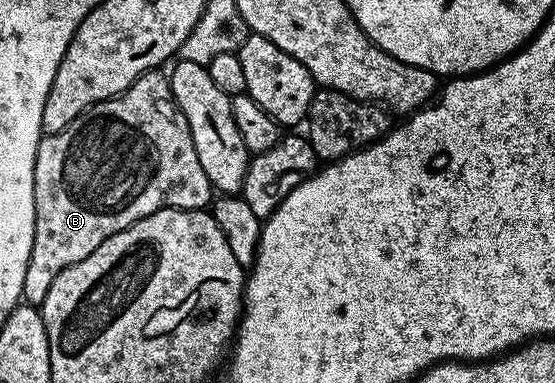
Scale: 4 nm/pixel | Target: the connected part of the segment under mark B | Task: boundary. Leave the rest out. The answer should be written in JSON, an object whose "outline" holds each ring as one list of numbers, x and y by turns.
{"outline":[[162,69,145,71,121,95,88,108,61,133,43,135,38,142,34,162,34,236,28,269,24,269,22,299,31,307,41,308,54,278,68,265,84,261,92,249,100,249,108,237,165,207,200,211,211,199,208,173,204,173,200,157,196,157,188,121,174,104,167,72]]}

